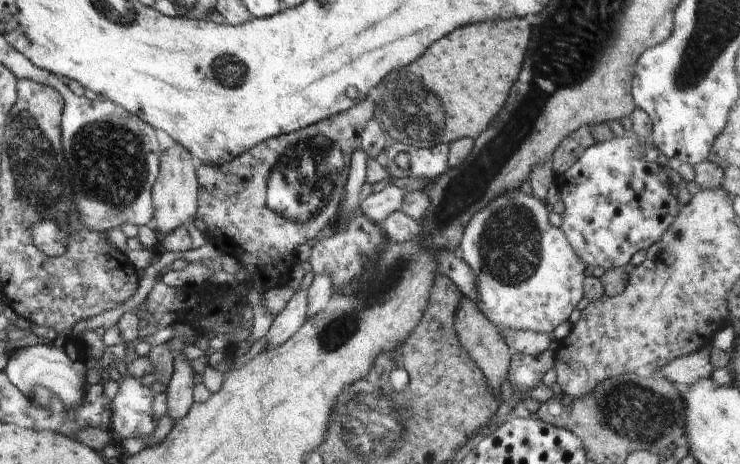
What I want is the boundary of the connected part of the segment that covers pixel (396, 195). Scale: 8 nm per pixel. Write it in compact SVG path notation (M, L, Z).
M387 183L384 190L373 192L367 198L361 199L359 207L366 218L379 224L392 212L401 212L404 196L406 196L404 189Z

